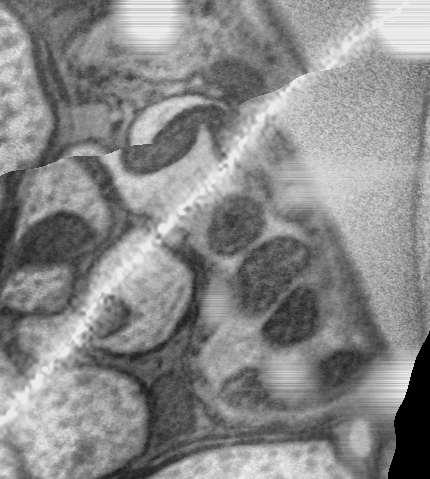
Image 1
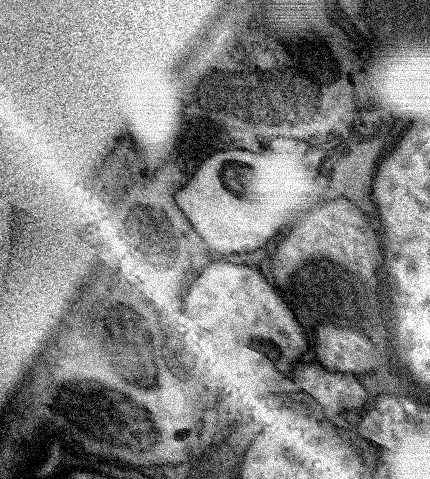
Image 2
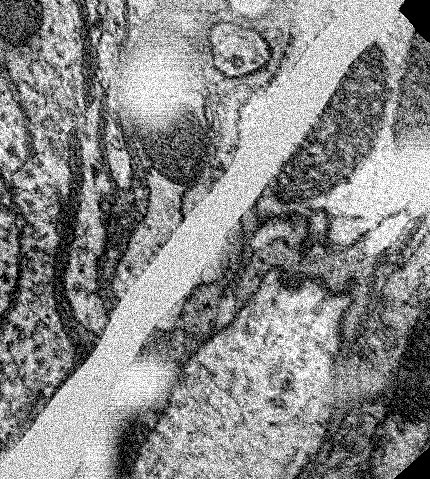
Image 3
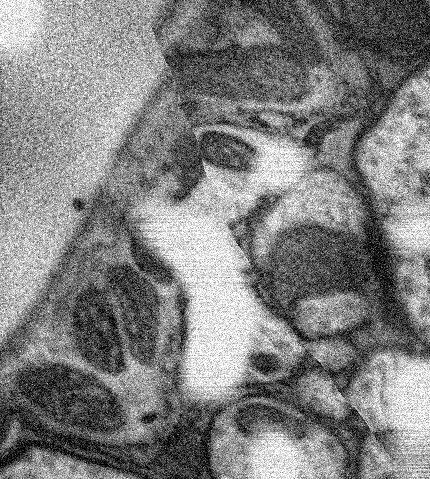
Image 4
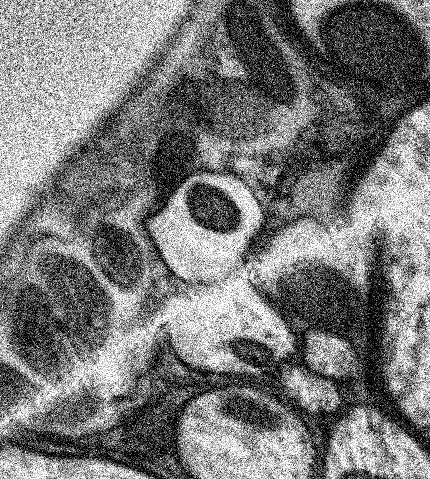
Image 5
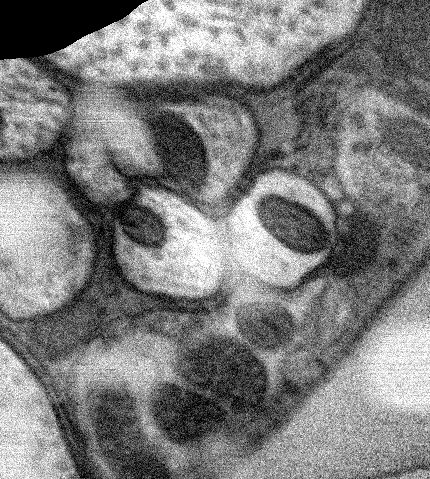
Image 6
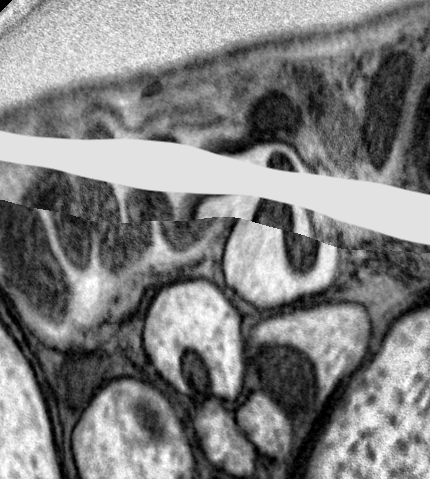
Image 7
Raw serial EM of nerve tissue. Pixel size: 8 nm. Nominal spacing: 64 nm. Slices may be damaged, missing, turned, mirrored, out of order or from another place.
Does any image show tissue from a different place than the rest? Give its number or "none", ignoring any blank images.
3

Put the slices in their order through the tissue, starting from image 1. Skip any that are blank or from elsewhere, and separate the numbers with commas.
1, 6, 7, 5, 2, 4

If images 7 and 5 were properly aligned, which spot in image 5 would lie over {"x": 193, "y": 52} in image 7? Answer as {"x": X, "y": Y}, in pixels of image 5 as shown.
{"x": 64, "y": 146}

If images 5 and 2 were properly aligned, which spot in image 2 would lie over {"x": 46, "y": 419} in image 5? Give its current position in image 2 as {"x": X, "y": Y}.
{"x": 113, "y": 445}

